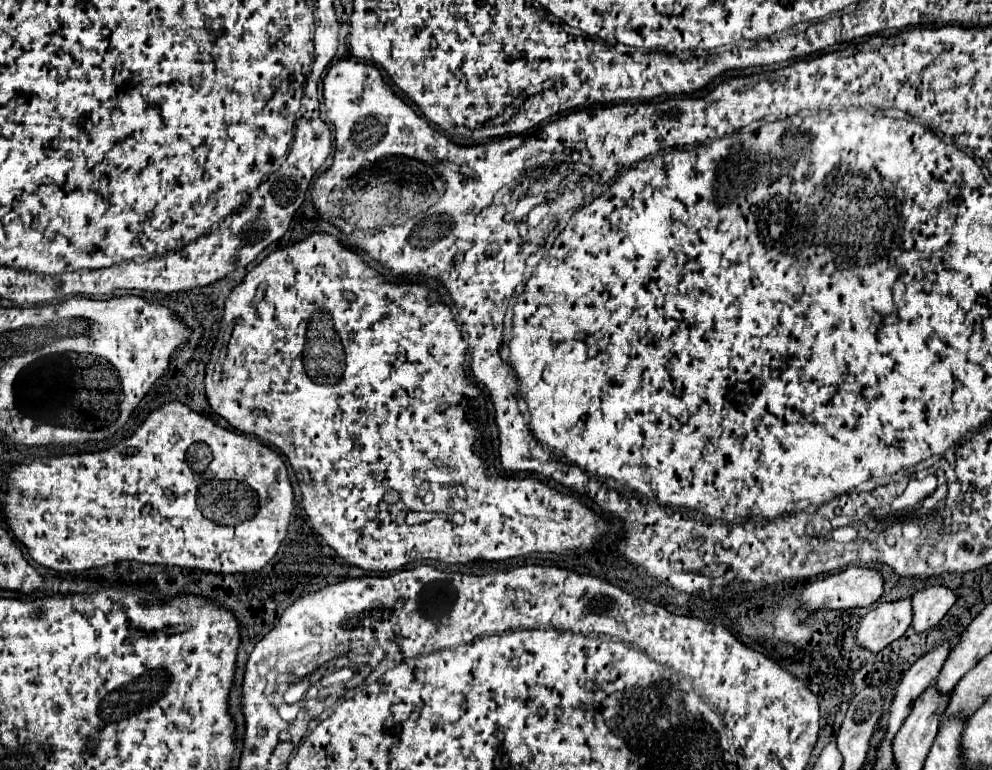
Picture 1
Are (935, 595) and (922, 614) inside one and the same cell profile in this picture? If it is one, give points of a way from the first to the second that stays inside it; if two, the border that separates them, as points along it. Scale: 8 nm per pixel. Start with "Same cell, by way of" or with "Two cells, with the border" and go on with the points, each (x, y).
Same cell, by way of (928, 605)

